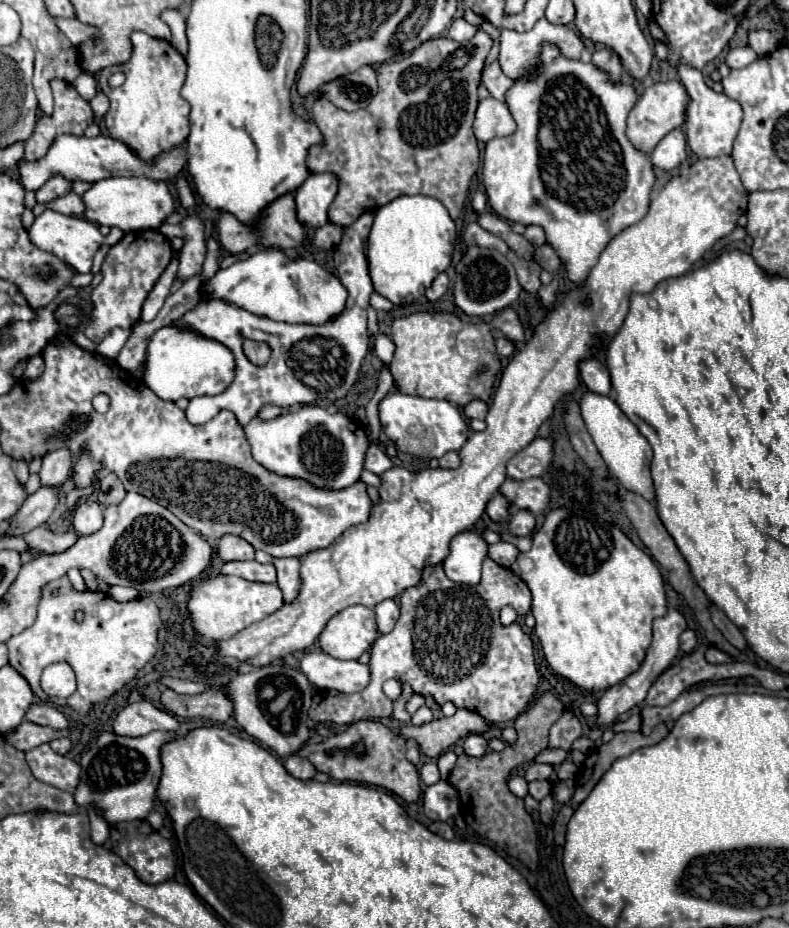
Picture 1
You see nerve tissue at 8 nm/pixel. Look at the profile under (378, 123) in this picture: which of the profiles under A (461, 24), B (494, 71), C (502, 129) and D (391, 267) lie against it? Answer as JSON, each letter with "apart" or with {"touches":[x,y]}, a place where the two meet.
{"A":{"touches":[461,41]},"B":{"touches":[481,74]},"C":{"touches":[473,124]},"D":{"touches":[421,194]}}

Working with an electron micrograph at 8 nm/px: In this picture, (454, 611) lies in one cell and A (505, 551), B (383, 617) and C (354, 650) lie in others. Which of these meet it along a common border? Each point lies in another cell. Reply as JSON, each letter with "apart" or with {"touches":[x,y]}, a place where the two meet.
{"A":{"touches":[498,563]},"B":{"touches":[396,620]},"C":{"touches":[374,641]}}

